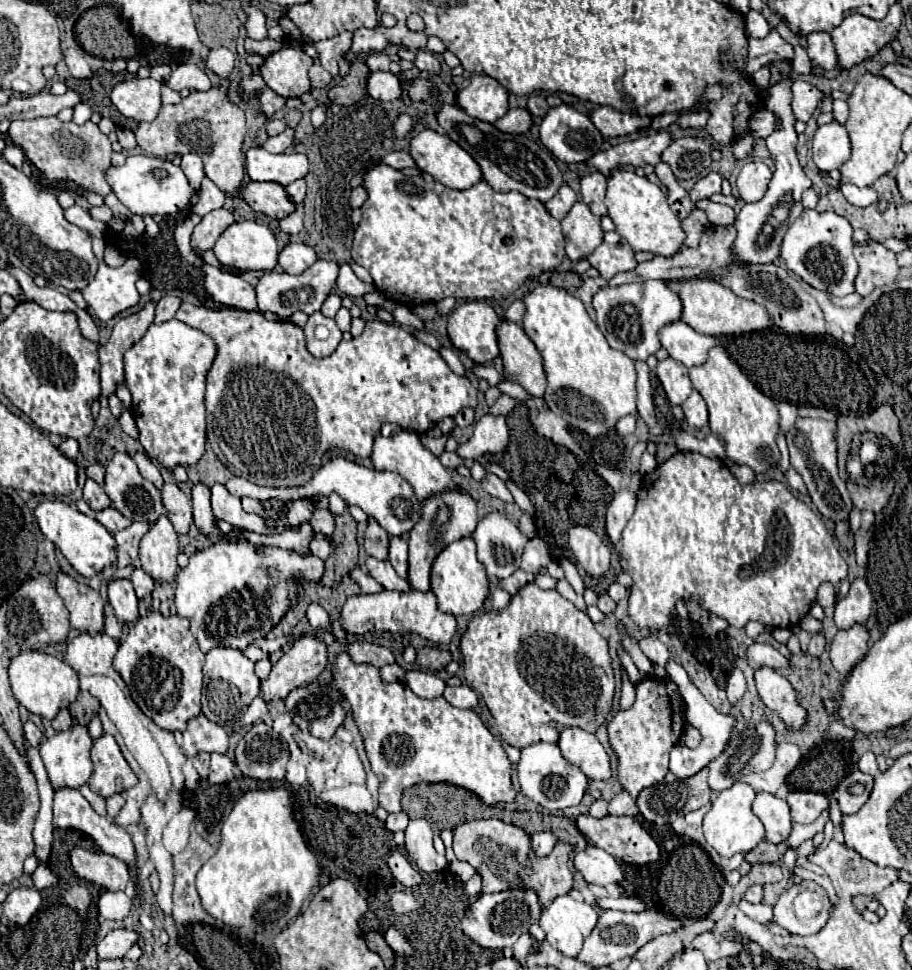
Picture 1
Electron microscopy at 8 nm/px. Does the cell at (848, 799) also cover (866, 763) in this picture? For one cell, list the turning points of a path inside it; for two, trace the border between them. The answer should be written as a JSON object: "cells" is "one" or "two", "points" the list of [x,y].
{"cells":"two","points":[[855,768],[859,771],[862,771],[863,773],[872,775],[874,778]]}

